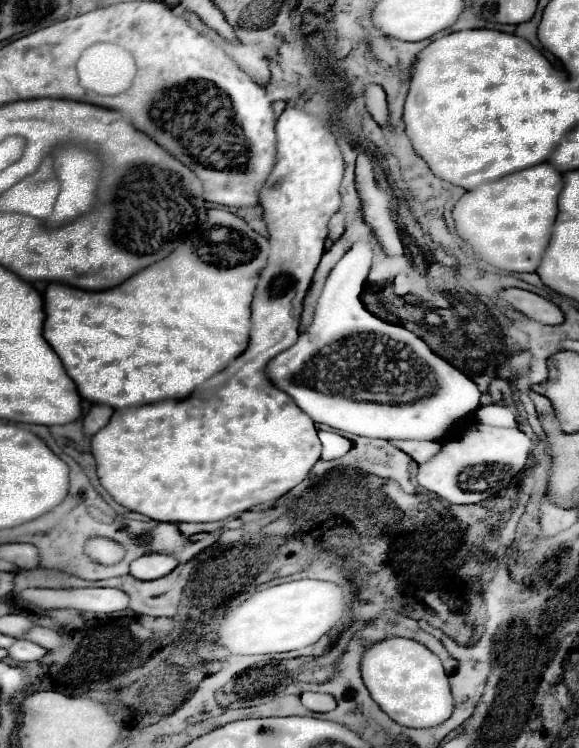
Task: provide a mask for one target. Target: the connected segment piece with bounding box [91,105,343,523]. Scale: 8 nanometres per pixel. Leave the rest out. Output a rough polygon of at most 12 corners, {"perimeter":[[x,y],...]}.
{"perimeter":[[291,105],[259,193],[245,353],[189,399],[115,411],[103,489],[221,521],[299,485],[311,417],[265,367],[299,337],[343,157]]}

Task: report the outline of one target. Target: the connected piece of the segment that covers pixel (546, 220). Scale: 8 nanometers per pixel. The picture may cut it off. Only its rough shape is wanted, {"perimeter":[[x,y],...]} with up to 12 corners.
{"perimeter":[[547,163],[455,203],[457,235],[485,263],[535,271],[557,215]]}

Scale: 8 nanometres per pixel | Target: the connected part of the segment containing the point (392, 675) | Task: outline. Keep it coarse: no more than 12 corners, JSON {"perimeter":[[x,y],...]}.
{"perimeter":[[407,637],[369,645],[361,677],[399,725],[453,713],[435,653]]}

